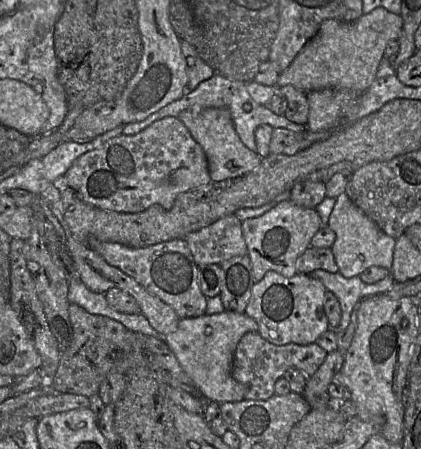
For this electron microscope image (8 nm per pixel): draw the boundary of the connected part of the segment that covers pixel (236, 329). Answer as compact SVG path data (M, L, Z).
M224 310L221 313L180 318L176 330L165 335L165 341L203 399L218 403L234 402L244 400L246 393L246 387L231 374L234 351L246 333L255 331L258 331L258 324L246 313Z

